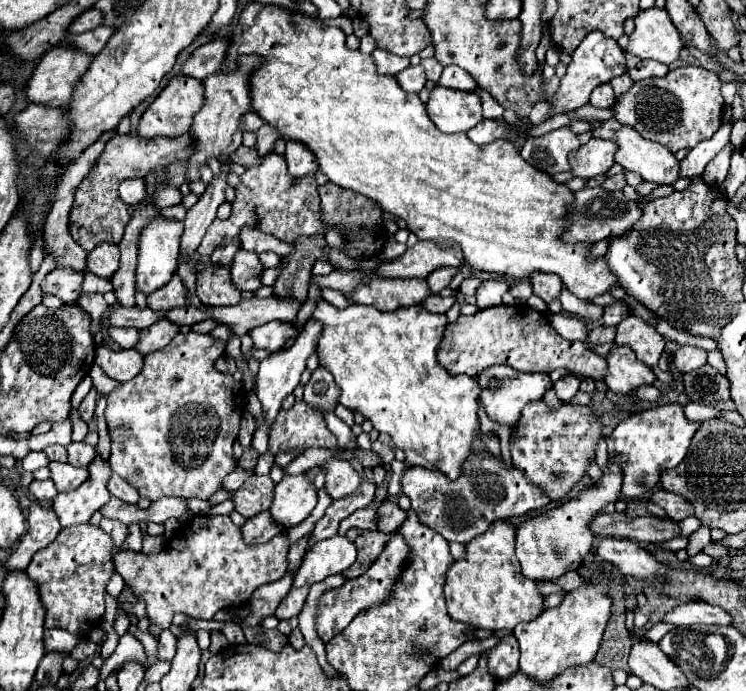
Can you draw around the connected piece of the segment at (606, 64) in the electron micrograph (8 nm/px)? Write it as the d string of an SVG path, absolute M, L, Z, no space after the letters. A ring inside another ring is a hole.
M599 31L589 33L583 43L575 49L573 53L573 61L567 65L567 73L561 79L561 87L555 93L555 97L551 99L551 103L555 105L555 113L563 113L563 111L571 111L571 109L579 109L583 105L589 103L589 95L597 85L609 83L613 77L619 77L627 71L625 65L625 53L623 49L617 45L615 39L605 37Z

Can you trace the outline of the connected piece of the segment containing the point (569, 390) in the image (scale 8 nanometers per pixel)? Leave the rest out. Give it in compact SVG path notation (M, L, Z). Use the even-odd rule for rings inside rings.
M567 375L567 377L559 379L557 383L553 383L553 387L555 387L555 393L557 393L557 397L561 401L571 401L577 395L577 391L579 391L579 383L581 383L579 377Z

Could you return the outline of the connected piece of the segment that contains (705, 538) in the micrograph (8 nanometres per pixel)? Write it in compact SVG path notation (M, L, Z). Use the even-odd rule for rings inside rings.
M701 525L691 537L689 537L689 545L687 545L688 555L695 555L699 551L703 551L703 547L707 547L711 543L711 537L709 537L709 527Z

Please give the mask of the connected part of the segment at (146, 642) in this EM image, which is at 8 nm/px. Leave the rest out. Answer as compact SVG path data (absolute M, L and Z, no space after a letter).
M131 625L131 627L129 627L129 633L133 633L133 635L143 643L143 647L145 647L145 653L147 653L145 669L153 667L153 665L155 665L155 661L159 661L159 659L157 659L157 639L155 639L153 635L149 635L149 631L141 633L135 625Z

